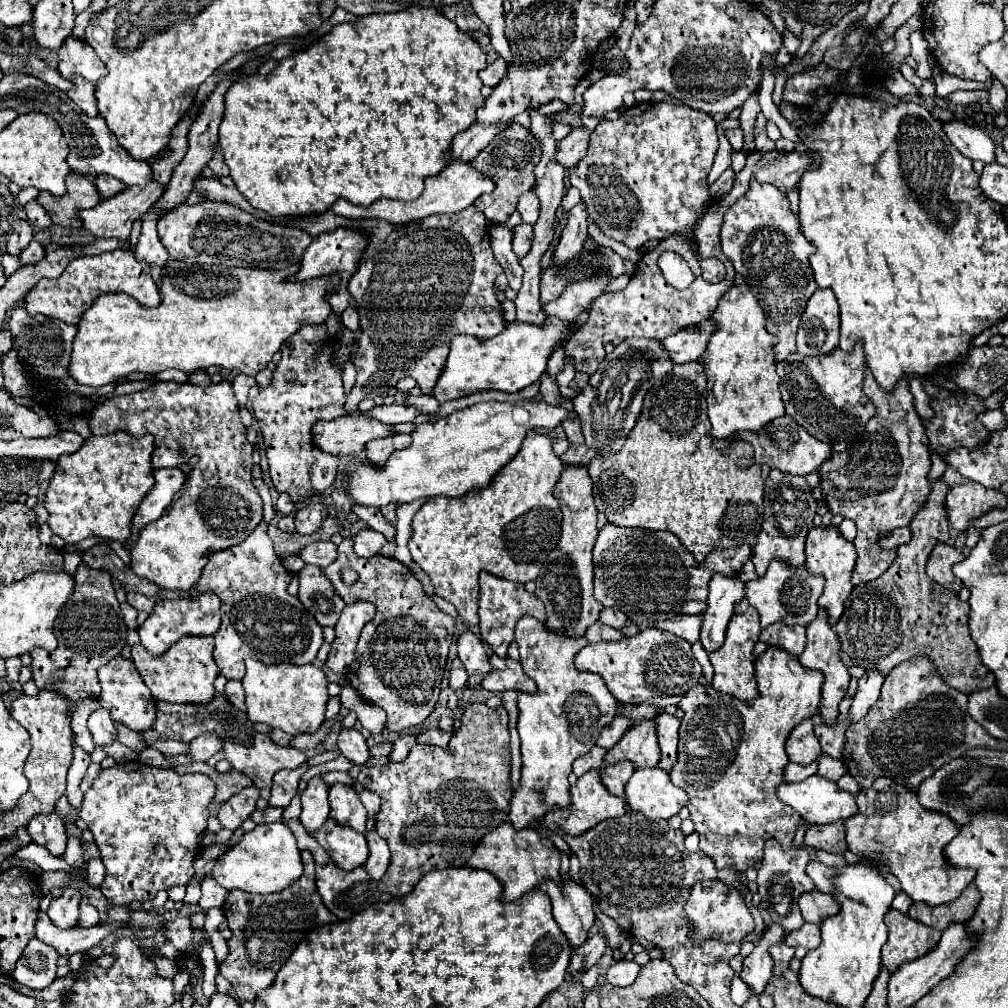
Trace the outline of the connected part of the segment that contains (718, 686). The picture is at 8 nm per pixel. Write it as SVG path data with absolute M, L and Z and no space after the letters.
M744 598L735 606L734 614L731 617L731 621L729 621L729 627L727 627L727 635L725 635L723 647L709 655L711 665L713 665L711 687L715 691L733 695L733 697L737 697L741 701L759 697L759 689L757 689L757 681L755 681L755 669L753 669L753 663L755 663L753 647L759 641L759 633L761 633L759 613Z

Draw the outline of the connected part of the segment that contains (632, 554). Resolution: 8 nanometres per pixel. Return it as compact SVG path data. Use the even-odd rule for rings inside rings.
M605 525L593 549L595 599L603 607L623 611L631 623L647 627L681 615L681 607L687 601L707 601L711 577L717 573L737 577L749 557L749 545L715 549L707 555L705 563L699 565L673 533Z

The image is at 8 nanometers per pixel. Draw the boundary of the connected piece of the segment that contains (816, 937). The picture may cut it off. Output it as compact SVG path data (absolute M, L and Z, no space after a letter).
M805 923L801 929L791 931L785 937L785 943L789 947L797 947L799 945L799 947L805 947L805 949L815 949L821 943L821 929L819 929L819 925Z

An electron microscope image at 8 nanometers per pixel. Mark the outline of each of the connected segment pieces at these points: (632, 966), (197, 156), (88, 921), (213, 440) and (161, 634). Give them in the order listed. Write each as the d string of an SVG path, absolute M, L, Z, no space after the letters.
M619 961L609 969L607 981L617 987L627 987L635 983L635 979L639 977L639 971L641 971L641 965L637 965L635 961Z
M231 81L219 83L217 89L215 89L215 91L209 95L209 99L207 99L207 111L203 111L203 115L199 115L199 119L195 119L195 123L191 125L191 131L189 131L189 149L187 149L183 161L173 169L171 181L167 183L167 189L165 189L163 197L161 197L159 203L153 207L153 213L157 213L159 217L163 217L165 213L169 213L169 211L173 211L175 207L179 207L179 205L185 203L185 199L187 199L187 197L191 195L191 191L193 191L195 179L199 177L201 169L209 163L209 159L211 159L211 155L213 155L213 149L215 149L215 145L217 145L217 139L219 139L217 129L219 129L219 123L221 123L221 119L223 119L223 105L225 105L223 99L225 99L225 91L227 91L229 87L231 87Z
M81 903L81 917L79 917L79 925L81 927L93 927L97 925L101 919L99 919L99 911L89 905L89 903Z
M157 381L145 391L123 395L123 397L109 397L105 403L97 405L89 417L89 427L93 435L109 435L115 431L125 431L133 437L143 437L151 433L155 437L153 469L181 467L181 465L187 465L191 457L199 457L199 465L195 465L193 471L187 475L187 483L183 485L183 489L179 491L171 507L157 521L145 525L135 541L135 547L131 547L131 569L139 577L149 579L161 589L191 591L201 577L201 571L207 563L209 553L239 545L261 523L263 501L257 489L253 487L253 477L251 477L253 445L245 437L245 427L239 419L239 407L237 407L237 399L233 395L231 383L221 381L219 385L197 387L189 383L177 385L173 381L167 381L167 383Z
M203 593L193 599L177 599L177 601L157 601L155 605L155 615L149 615L143 625L137 627L141 645L155 657L163 655L173 643L177 643L185 635L215 635L219 625L221 625L221 615L219 615L219 599L211 593Z

